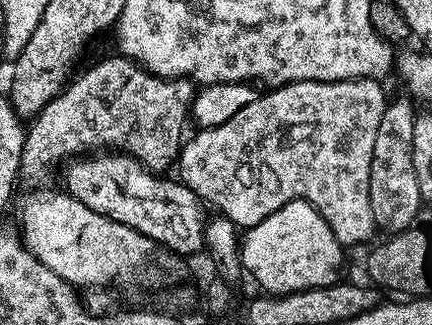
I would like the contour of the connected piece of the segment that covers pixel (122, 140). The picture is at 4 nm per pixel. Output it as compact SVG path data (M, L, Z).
M120 56L105 58L80 74L78 73L65 89L56 98L52 98L28 123L19 171L22 183L26 182L29 188L48 187L52 183L49 181L53 178L53 169L57 165L60 167L78 156L85 156L102 148L112 148L114 151L130 154L132 158L137 158L145 169L154 172L168 171L165 169L172 162L174 165L178 161L183 145L181 129L184 128L185 121L188 123L191 118L194 83L188 78L161 78Z

